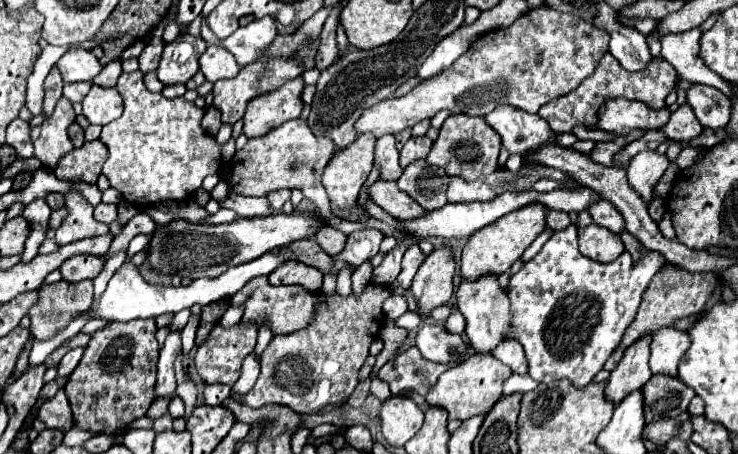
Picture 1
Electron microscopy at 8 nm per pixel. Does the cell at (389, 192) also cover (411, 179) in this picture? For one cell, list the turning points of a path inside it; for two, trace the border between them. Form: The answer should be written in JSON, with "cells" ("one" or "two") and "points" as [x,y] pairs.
{"cells":"two","points":[[396,181],[401,191],[404,191],[405,193],[407,193],[407,195],[410,195],[421,207],[423,207],[423,209],[426,209],[428,212]]}

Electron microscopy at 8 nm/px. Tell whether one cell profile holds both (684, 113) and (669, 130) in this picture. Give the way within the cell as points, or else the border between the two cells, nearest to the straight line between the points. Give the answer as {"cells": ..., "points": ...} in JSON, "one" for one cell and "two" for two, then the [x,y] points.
{"cells":"one","points":[[675,121]]}

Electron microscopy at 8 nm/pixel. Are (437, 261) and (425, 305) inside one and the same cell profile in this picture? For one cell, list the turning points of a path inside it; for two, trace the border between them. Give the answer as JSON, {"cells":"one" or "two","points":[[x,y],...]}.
{"cells":"one","points":[[437,283]]}

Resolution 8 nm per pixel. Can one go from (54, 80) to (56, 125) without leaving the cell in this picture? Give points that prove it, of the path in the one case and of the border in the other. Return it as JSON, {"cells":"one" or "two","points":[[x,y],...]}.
{"cells":"two","points":[[46,118],[49,118],[53,114],[55,105],[59,102],[59,99],[61,99],[61,97],[64,96]]}

